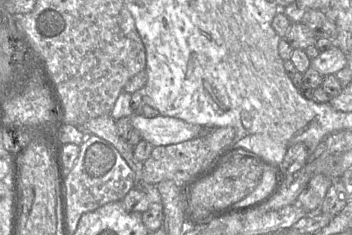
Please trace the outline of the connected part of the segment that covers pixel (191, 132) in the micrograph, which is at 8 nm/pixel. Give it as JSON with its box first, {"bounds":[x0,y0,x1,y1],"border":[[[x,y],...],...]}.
{"bounds":[130,114,203,147],"border":[[[132,114],[130,120],[132,127],[140,133],[141,139],[149,142],[153,147],[194,139],[200,136],[203,129],[181,119],[161,115],[146,118],[142,114]]]}

